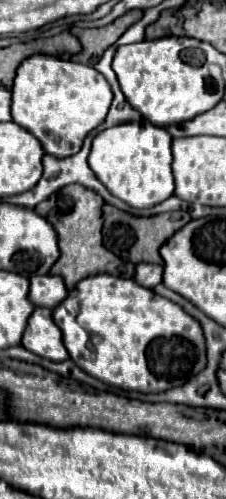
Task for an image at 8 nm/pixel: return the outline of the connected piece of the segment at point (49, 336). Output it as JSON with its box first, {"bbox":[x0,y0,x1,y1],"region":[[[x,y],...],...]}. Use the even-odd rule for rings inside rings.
{"bbox":[21,306,69,362],"region":[[[41,306],[35,308],[35,312],[31,314],[31,320],[27,320],[21,346],[53,362],[61,362],[69,358],[61,340],[61,330],[55,326],[49,308],[41,308]]]}

